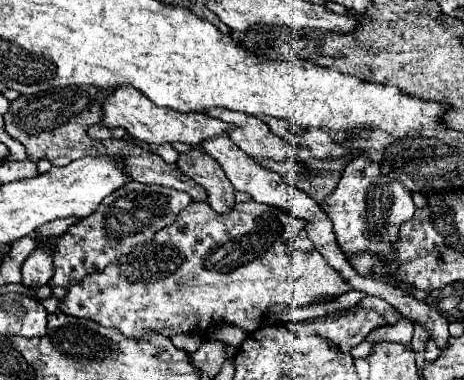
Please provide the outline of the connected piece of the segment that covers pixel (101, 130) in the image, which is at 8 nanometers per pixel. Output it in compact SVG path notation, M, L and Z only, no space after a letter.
M94 124L92 128L88 128L88 136L92 140L108 140L108 138L116 138L116 130L106 128L102 124Z

